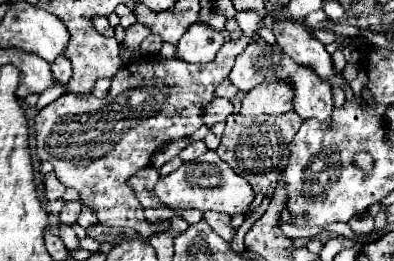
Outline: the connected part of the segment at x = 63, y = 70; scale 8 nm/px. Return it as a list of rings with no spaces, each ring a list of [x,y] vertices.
[[[58,56],[52,64],[50,64],[50,70],[52,70],[52,78],[54,82],[58,84],[66,84],[72,76],[72,68],[70,68],[70,60],[64,58],[64,56]]]

